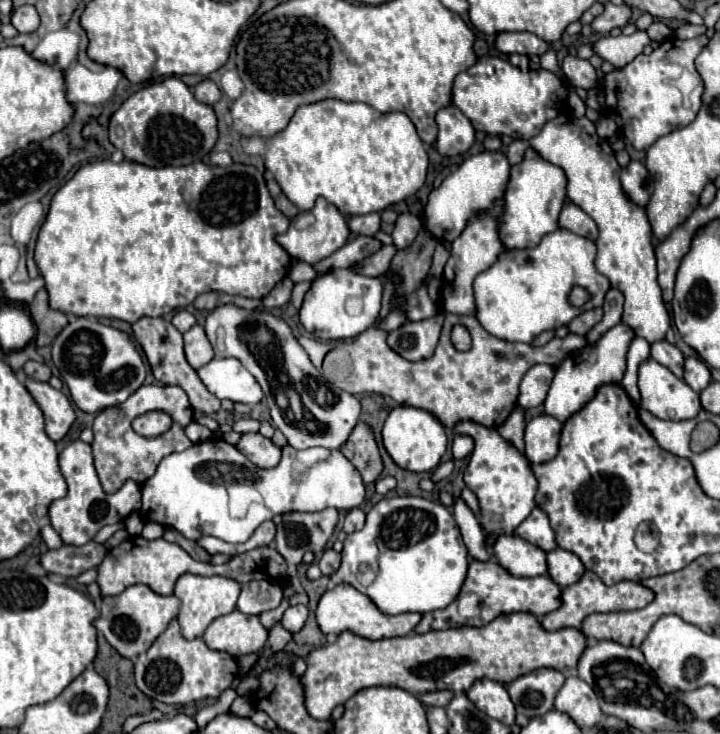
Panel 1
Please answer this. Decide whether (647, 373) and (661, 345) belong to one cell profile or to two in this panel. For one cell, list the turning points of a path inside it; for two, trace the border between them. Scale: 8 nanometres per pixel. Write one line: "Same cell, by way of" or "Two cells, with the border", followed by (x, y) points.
Two cells, with the border (650, 357), (656, 360), (656, 362), (662, 364), (662, 366), (668, 368), (668, 370), (670, 370), (670, 372), (673, 372), (678, 378), (682, 378)

